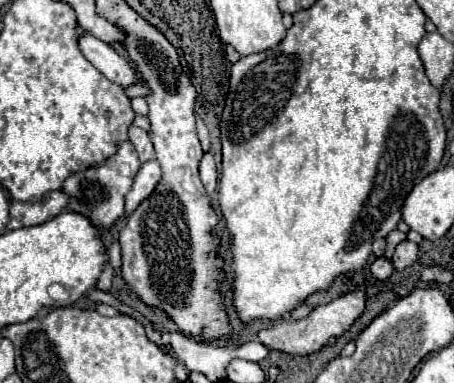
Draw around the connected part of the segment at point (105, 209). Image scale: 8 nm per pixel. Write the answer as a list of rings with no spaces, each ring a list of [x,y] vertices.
[[[123,142],[117,150],[117,154],[113,154],[111,158],[107,158],[103,164],[87,168],[81,174],[69,176],[63,184],[63,190],[69,194],[69,210],[85,214],[87,218],[91,218],[93,224],[101,226],[103,230],[109,230],[121,216],[123,216],[123,196],[129,192],[133,178],[139,170],[141,162],[137,158],[137,152],[133,150],[131,142]]]

